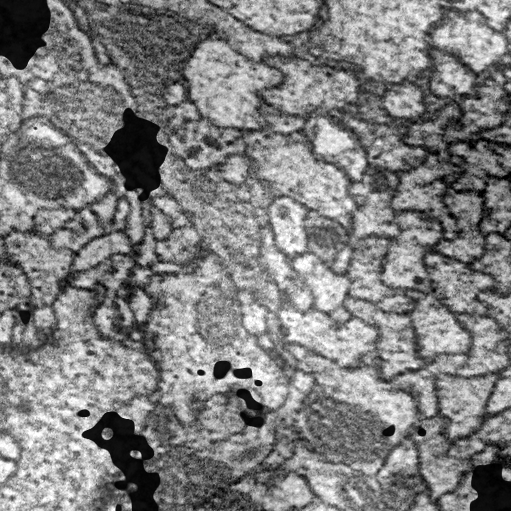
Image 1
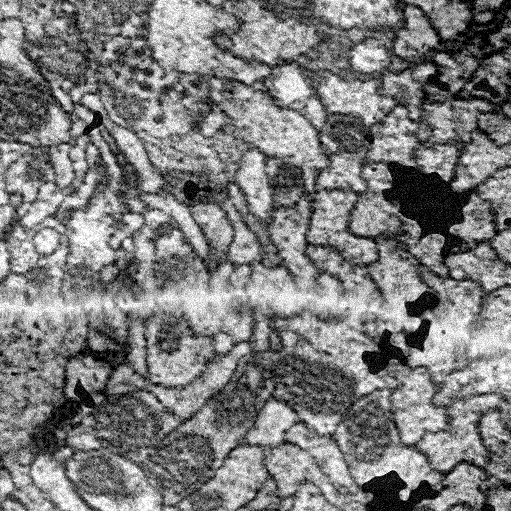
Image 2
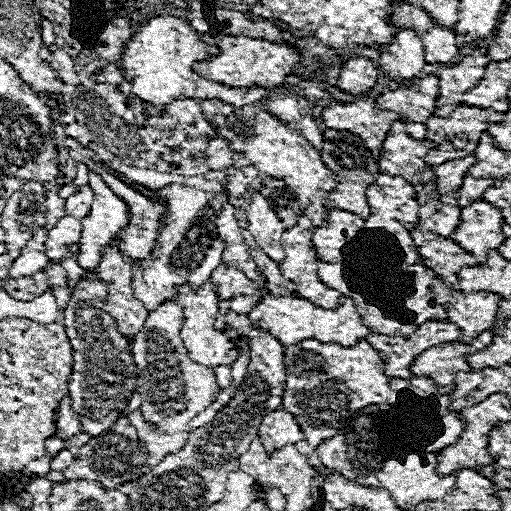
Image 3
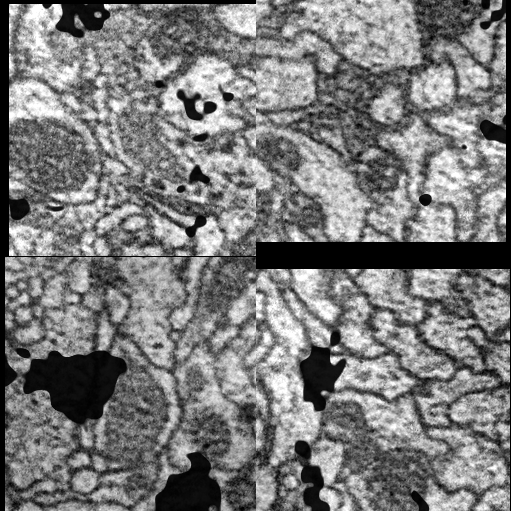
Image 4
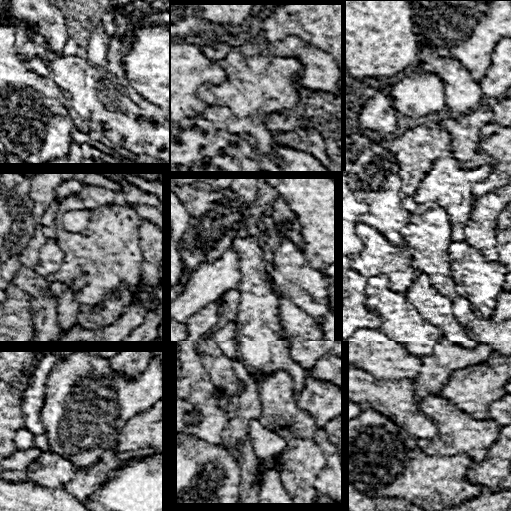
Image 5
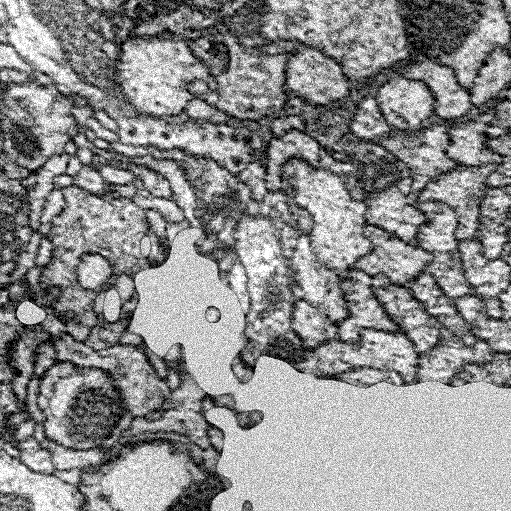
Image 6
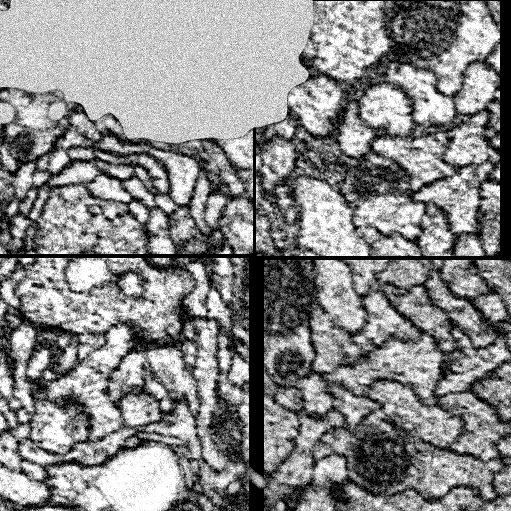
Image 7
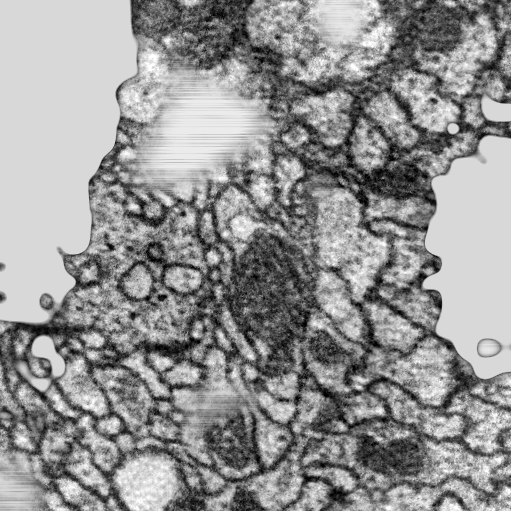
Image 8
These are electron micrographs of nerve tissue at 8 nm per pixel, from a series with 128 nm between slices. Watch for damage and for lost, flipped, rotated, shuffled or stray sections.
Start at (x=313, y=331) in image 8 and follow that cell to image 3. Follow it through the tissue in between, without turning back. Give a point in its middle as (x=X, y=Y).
(x=278, y=285)

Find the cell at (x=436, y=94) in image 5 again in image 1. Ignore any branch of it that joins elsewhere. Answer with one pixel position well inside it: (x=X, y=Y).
(x=451, y=78)

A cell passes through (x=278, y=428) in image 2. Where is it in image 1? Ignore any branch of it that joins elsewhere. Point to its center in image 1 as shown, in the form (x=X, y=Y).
(x=293, y=492)

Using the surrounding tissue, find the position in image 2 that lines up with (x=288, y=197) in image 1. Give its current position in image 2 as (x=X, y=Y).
(x=252, y=142)

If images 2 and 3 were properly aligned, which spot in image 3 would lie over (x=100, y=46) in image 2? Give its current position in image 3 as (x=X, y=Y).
(x=93, y=77)

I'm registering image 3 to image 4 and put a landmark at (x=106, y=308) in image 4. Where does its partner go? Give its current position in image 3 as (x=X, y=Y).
(x=66, y=283)

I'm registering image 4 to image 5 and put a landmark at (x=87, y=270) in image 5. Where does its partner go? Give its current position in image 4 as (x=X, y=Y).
(x=122, y=293)

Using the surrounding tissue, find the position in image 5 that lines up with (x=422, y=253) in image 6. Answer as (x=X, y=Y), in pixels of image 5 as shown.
(x=424, y=253)

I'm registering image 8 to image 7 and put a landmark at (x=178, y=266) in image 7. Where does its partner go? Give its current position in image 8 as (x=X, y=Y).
(x=185, y=264)

